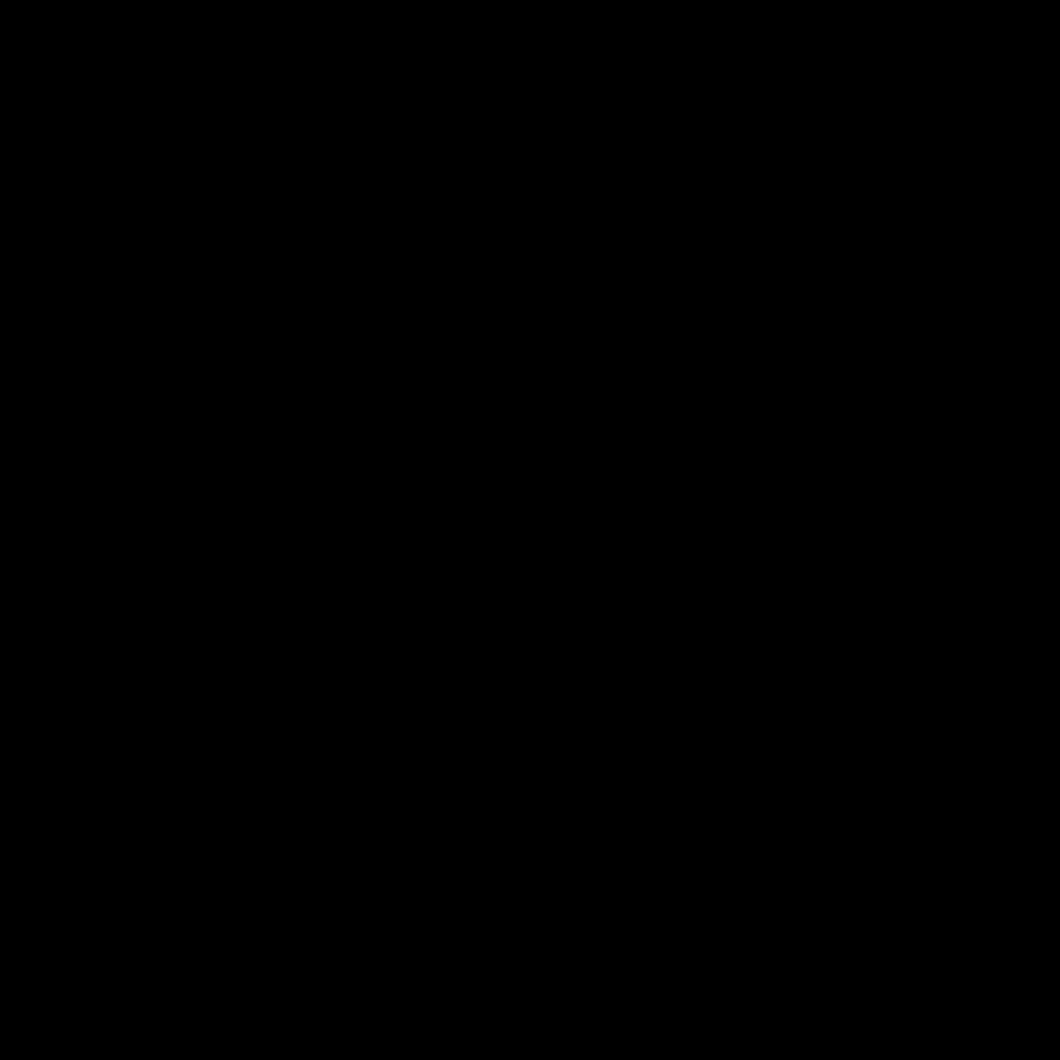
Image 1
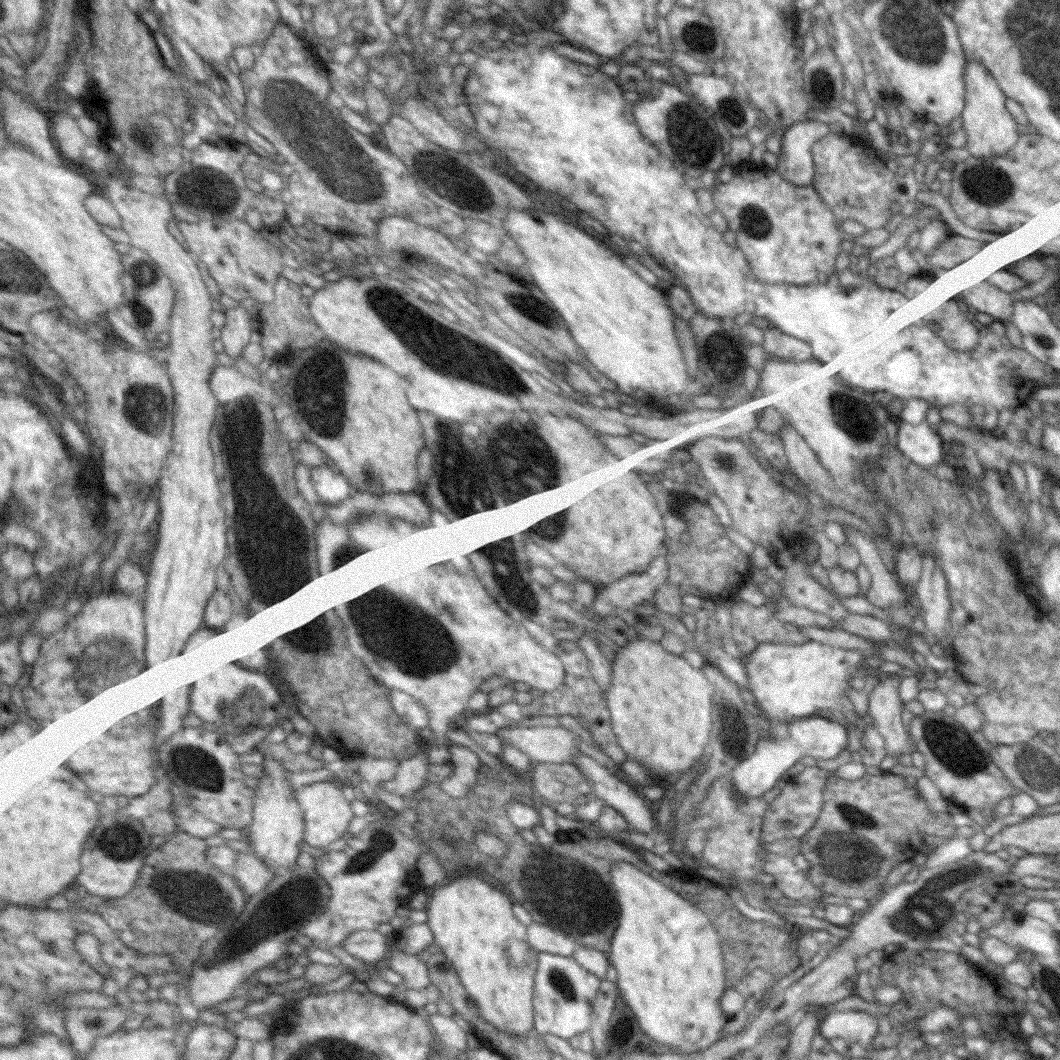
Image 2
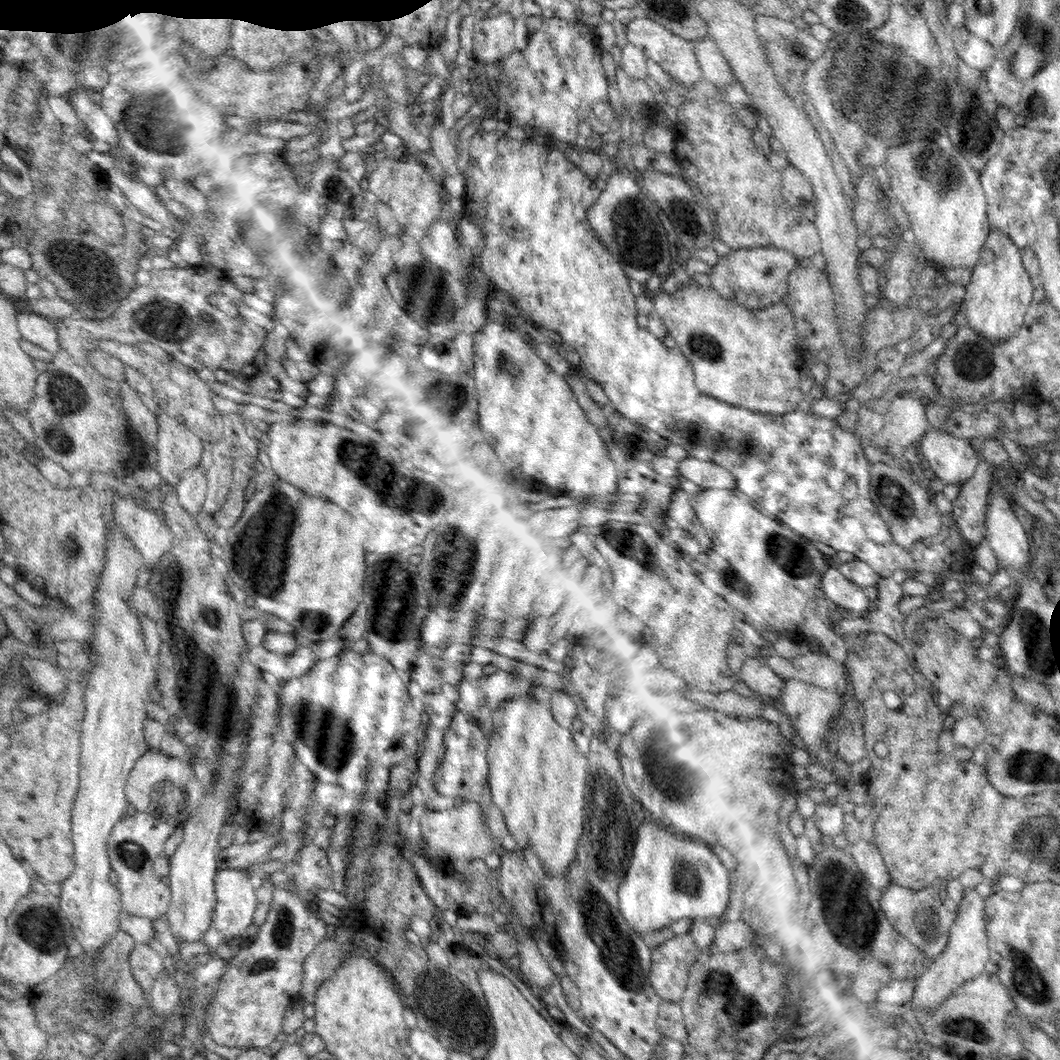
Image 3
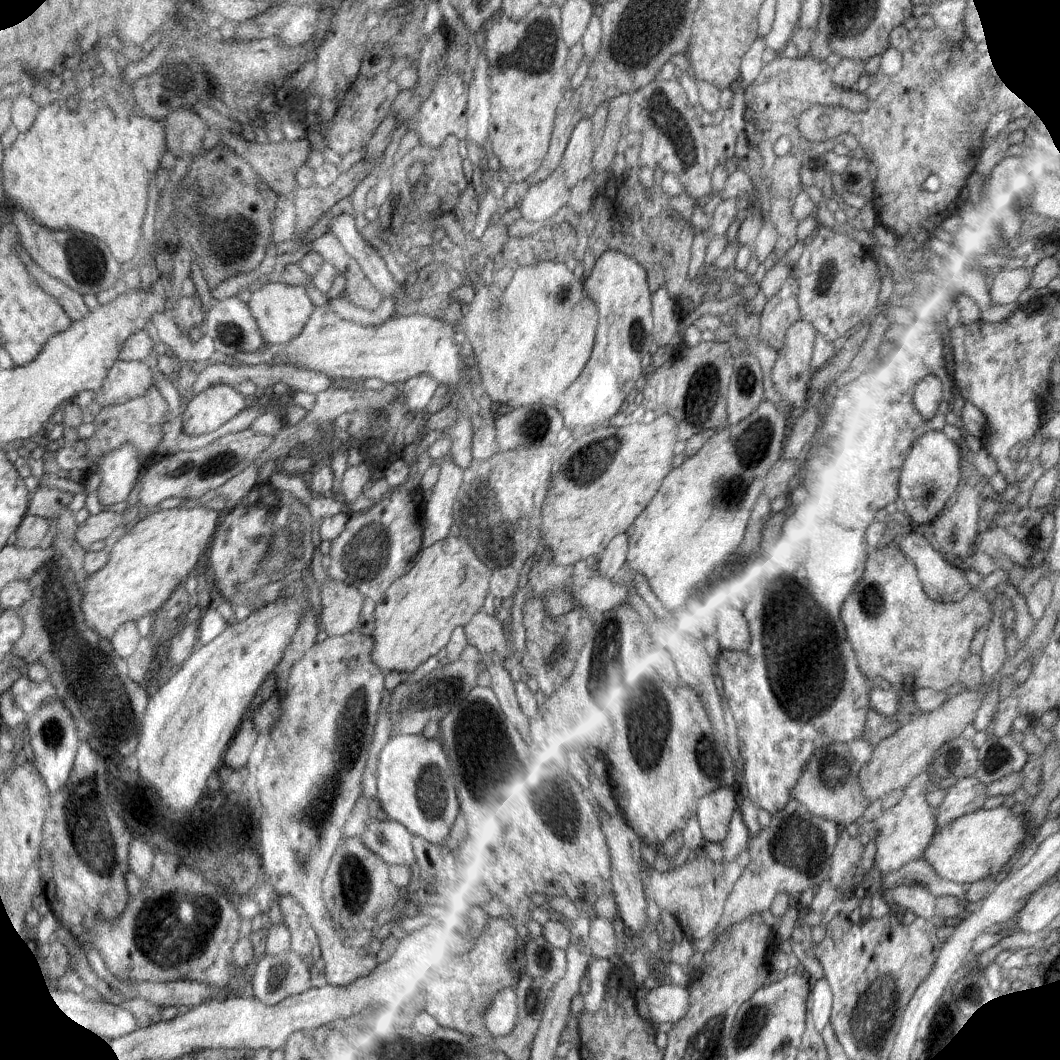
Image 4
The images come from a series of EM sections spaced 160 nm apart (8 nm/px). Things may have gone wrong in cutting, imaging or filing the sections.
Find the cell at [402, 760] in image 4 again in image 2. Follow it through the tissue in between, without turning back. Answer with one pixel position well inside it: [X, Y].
[811, 737]

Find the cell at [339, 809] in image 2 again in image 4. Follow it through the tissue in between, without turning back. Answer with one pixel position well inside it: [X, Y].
[213, 409]

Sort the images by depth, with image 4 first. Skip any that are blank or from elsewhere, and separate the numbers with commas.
4, 3, 2

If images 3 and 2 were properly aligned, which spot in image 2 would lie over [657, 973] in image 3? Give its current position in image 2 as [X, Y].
[776, 811]

